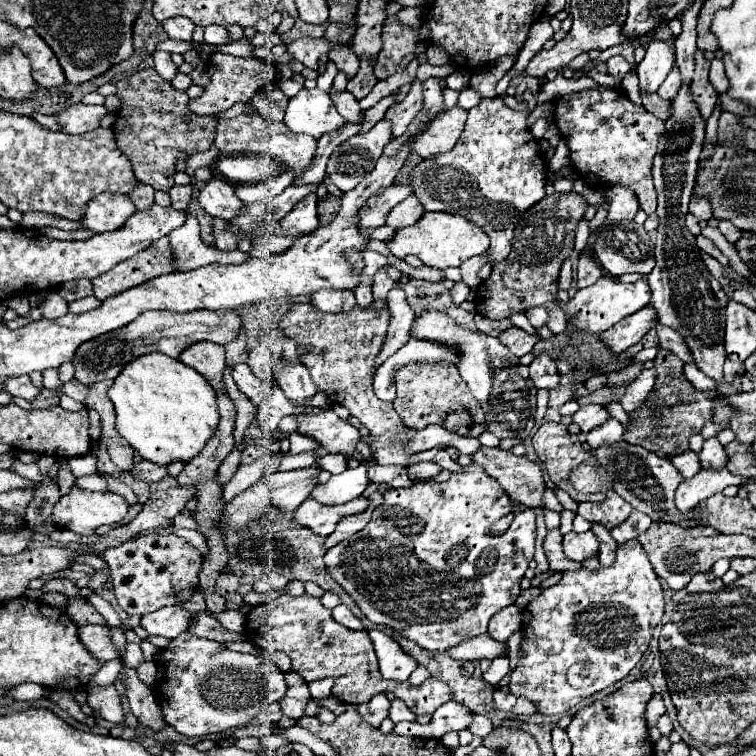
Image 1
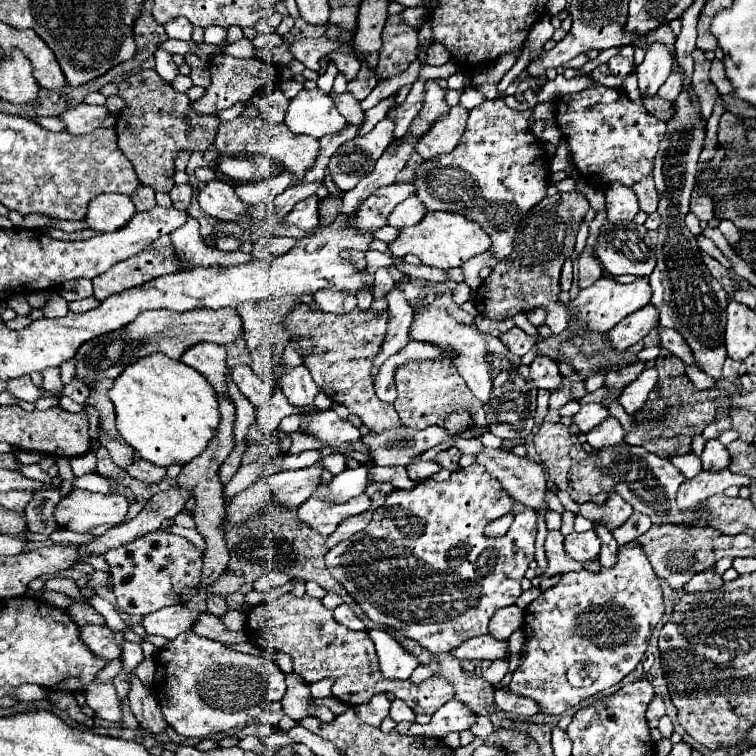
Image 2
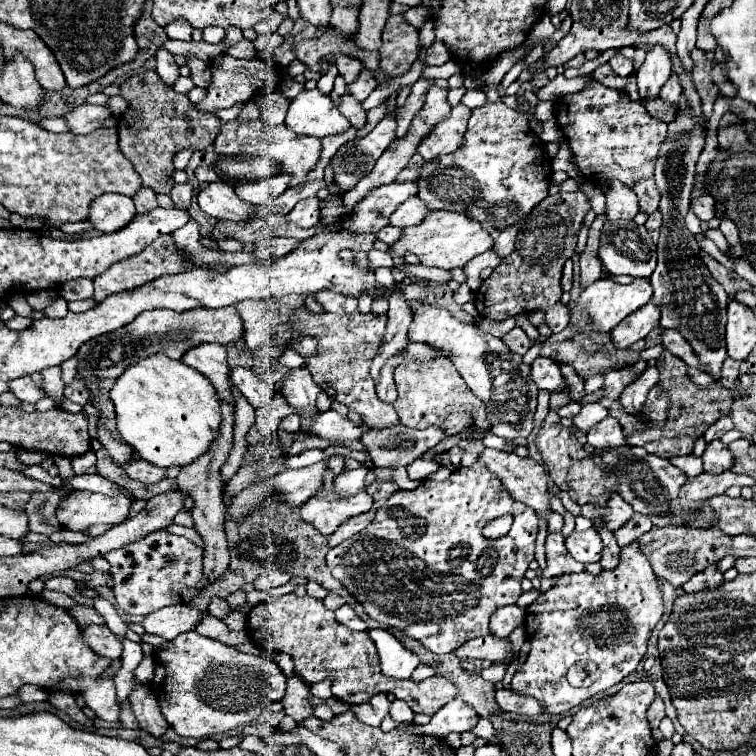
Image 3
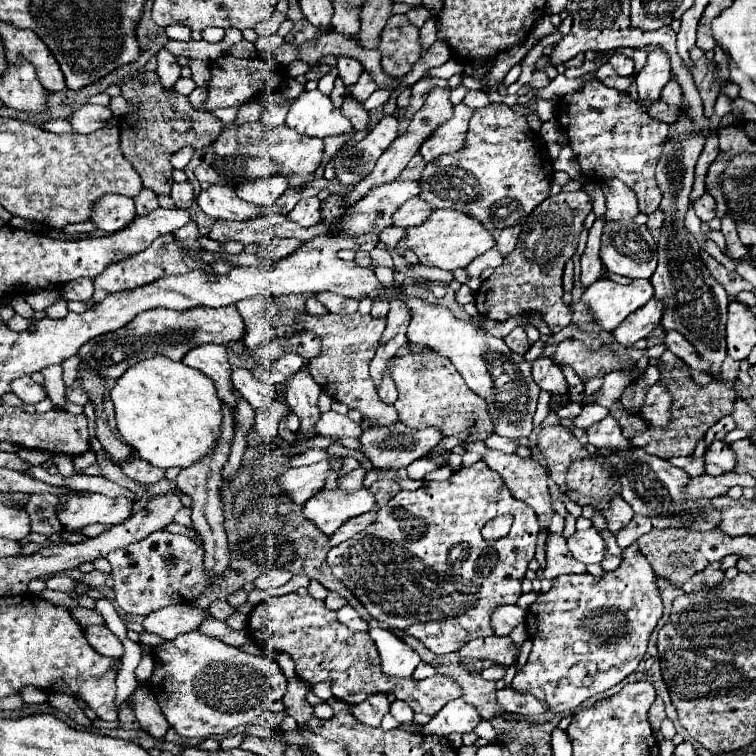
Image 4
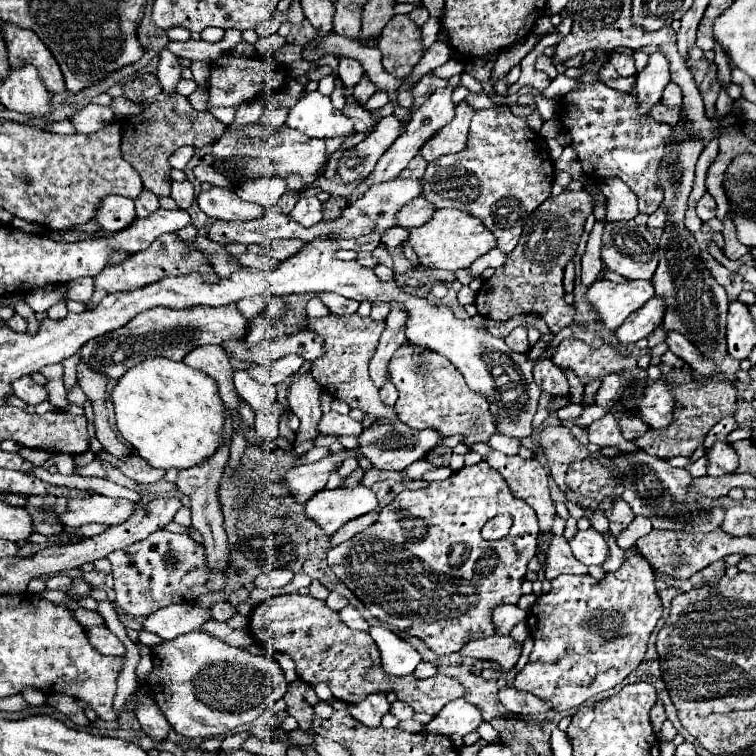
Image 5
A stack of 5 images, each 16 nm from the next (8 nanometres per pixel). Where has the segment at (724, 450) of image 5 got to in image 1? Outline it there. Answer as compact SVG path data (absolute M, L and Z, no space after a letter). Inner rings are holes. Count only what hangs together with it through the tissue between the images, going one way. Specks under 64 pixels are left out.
M716 438L704 440L704 446L702 446L698 458L700 458L702 468L724 468L724 464L726 464L726 452Z

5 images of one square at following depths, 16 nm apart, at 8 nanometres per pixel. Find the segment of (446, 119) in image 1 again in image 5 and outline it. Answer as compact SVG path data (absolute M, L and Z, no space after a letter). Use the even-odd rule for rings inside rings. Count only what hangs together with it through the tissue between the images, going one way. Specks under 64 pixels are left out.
M460 102L456 106L454 118L444 128L440 128L440 132L436 132L436 136L432 136L432 140L428 140L428 144L424 144L424 148L420 148L422 158L432 162L438 156L460 152L466 146L466 134L468 134L472 116L474 116L474 108Z

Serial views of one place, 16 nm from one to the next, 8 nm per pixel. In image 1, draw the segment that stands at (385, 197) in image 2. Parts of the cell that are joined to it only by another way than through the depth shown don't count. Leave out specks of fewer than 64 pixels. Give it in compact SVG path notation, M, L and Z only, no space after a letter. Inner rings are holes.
M400 184L400 186L390 186L386 190L382 190L378 196L370 198L366 208L360 214L360 228L376 228L384 224L386 214L398 204L402 202L408 194L412 194L412 188L408 184Z

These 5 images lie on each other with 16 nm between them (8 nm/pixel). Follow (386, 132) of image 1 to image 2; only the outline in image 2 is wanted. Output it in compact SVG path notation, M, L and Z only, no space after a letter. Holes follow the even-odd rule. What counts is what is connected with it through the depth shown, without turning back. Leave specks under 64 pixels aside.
M384 118L368 134L354 136L332 154L328 172L342 192L352 190L360 178L372 172L372 166L382 156L384 148L394 140L392 130L394 124Z

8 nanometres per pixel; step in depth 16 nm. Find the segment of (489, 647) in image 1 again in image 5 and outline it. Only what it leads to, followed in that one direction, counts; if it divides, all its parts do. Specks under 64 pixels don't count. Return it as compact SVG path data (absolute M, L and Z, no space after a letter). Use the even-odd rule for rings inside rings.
M488 636L488 638L468 642L460 650L460 656L498 662L506 674L512 666L516 666L520 656L520 646L510 636Z

